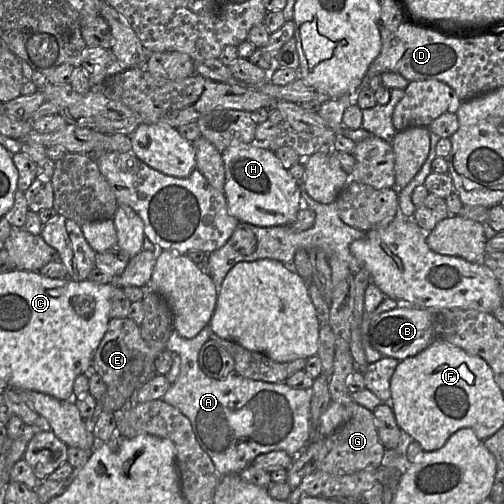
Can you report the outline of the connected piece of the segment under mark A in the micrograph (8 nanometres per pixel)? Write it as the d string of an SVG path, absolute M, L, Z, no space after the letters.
M205 326L196 336L187 339L173 331L166 350L176 352L181 358L181 370L177 380L171 384L163 396L163 401L177 408L192 425L195 437L201 448L211 458L221 476L239 475L258 455L271 451L285 451L293 458L300 453L311 440L311 400L313 389L295 389L286 383L269 383L252 380L237 373L224 379L208 377L200 368L198 356L202 346L212 339L212 328Z

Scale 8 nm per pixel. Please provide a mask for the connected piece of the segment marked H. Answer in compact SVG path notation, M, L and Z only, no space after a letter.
M238 144L221 152L225 170L224 195L229 213L239 222L260 227L289 225L301 209L301 185L290 175L273 151Z

